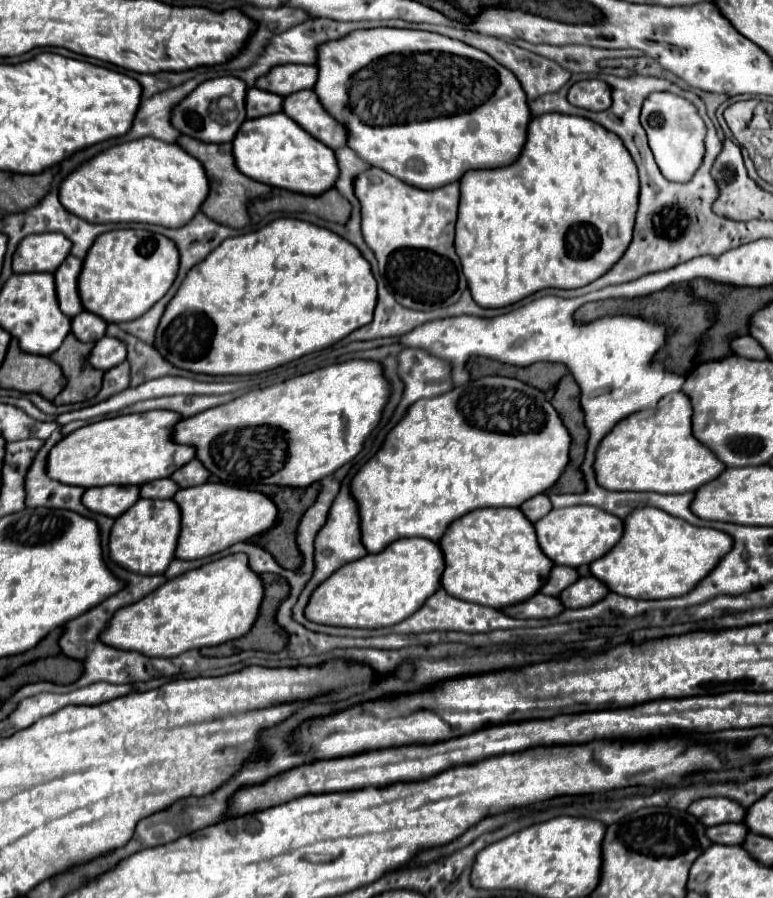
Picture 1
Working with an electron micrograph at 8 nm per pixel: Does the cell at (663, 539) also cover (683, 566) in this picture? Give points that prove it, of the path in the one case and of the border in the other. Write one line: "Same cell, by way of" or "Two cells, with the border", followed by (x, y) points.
Same cell, by way of (670, 553)

